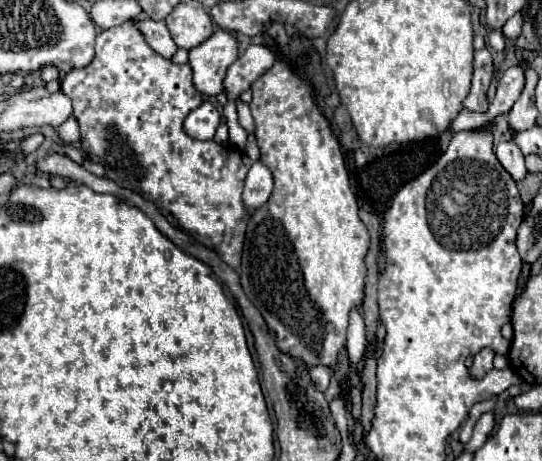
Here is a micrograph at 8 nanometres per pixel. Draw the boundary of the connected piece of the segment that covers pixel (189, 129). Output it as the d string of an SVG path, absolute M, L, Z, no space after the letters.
M202 102L202 106L192 110L184 120L184 130L196 140L212 140L218 124L220 124L220 114L214 108L214 104Z

